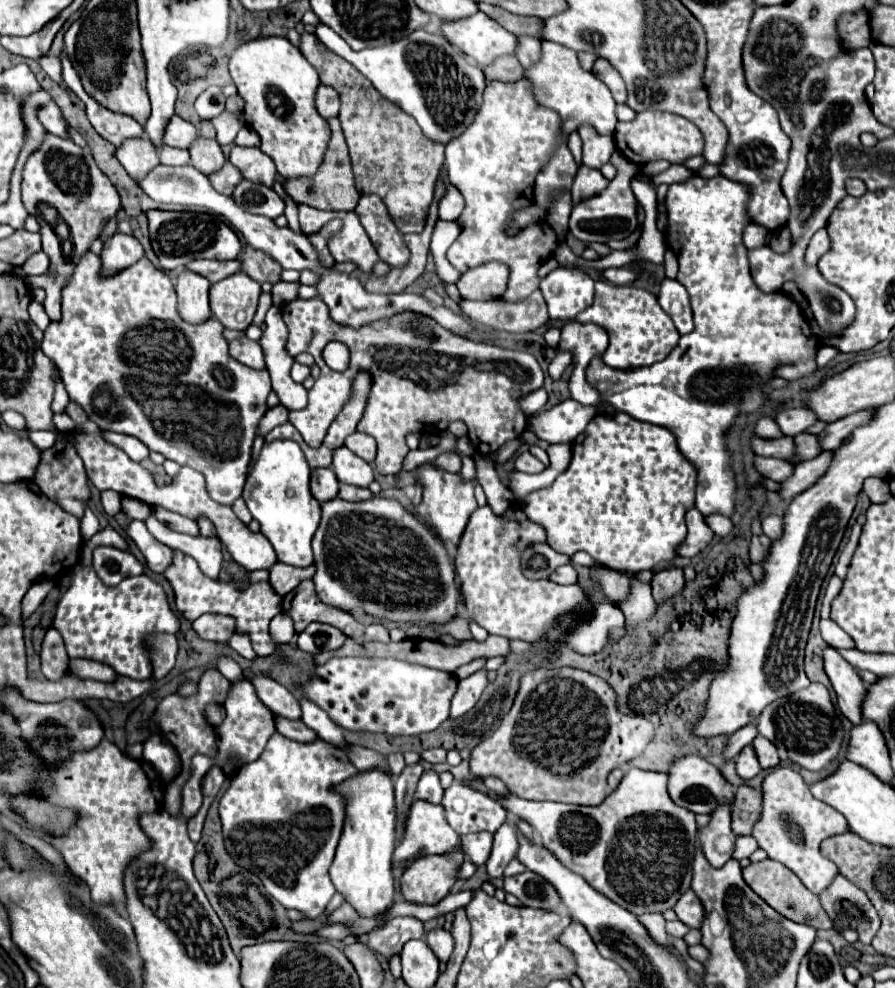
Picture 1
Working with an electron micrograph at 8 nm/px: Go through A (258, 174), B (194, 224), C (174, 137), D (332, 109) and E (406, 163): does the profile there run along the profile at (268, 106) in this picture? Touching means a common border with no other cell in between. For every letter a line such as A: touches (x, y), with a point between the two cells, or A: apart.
A: touches (270, 157)
B: apart
C: apart
D: touches (315, 104)
E: touches (310, 64)

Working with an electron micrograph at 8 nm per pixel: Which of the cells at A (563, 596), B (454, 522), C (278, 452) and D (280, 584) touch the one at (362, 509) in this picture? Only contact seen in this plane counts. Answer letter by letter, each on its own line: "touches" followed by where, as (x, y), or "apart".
A: touches (456, 579)
B: touches (433, 530)
C: touches (314, 534)
D: touches (314, 572)

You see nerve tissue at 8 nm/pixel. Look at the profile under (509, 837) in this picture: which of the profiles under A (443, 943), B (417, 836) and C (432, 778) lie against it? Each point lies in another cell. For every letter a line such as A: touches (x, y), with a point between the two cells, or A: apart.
A: apart
B: apart
C: apart

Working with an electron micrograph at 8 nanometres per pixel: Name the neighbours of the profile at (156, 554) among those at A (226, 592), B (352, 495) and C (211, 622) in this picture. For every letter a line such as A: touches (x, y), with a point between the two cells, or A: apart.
A: touches (171, 562)
B: apart
C: apart

